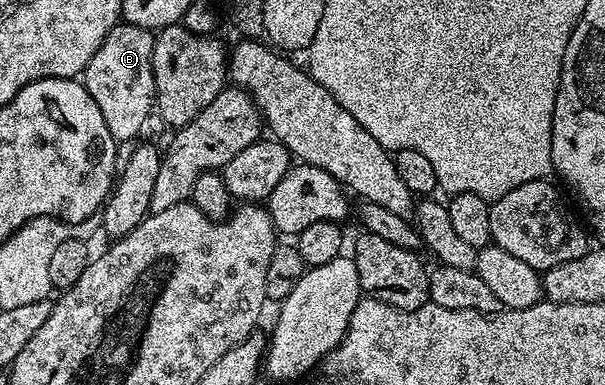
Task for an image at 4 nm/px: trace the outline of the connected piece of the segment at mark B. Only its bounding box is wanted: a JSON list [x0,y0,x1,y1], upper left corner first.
[84,21,155,141]

